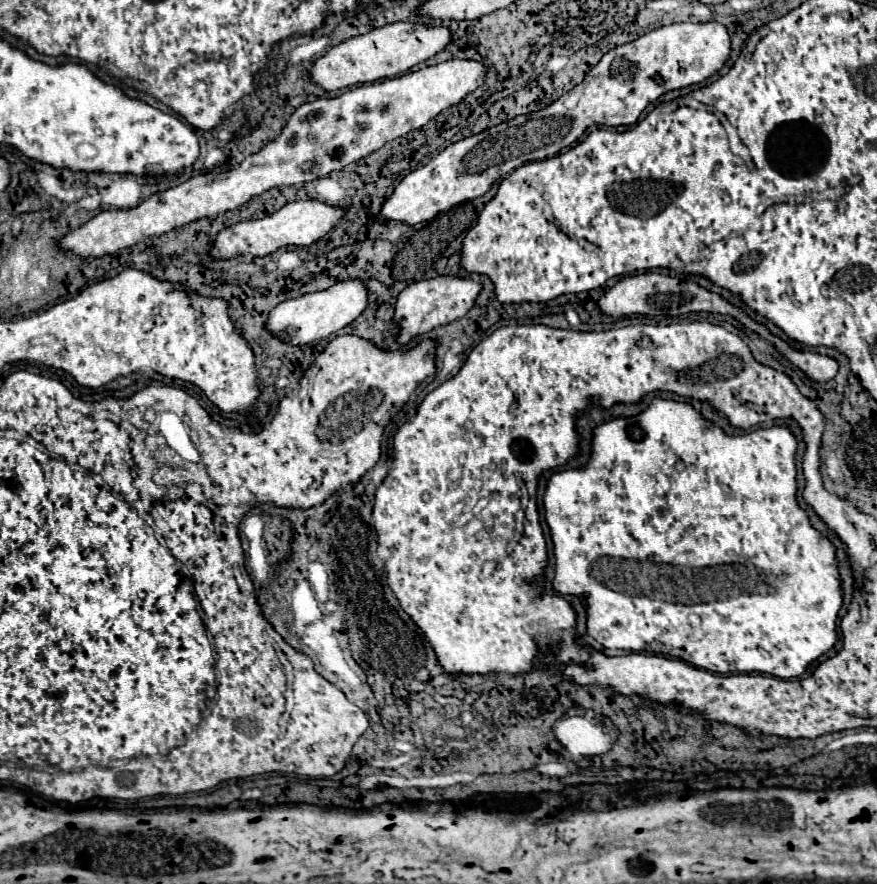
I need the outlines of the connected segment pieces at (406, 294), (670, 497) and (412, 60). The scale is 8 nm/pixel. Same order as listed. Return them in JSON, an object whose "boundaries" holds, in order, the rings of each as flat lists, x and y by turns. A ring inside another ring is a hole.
{"boundaries":[[[437,275,433,279,423,279,411,283,405,291,401,291,397,303,395,303,395,323,401,327,397,341,407,343,411,337,427,333,439,325,451,323,459,317,463,317,473,305,477,295,481,293,481,283,473,279,461,279,453,275]],[[655,397,649,403,649,407,635,417,619,417,619,419,597,425,593,429,591,457,587,465,581,469,553,473,547,481,547,489,543,495,545,521,551,531,553,555,555,555,553,589,561,595,575,595,575,593,581,595,581,603,587,607,587,635,599,641,605,649,623,649,623,651,635,651,635,653,639,651,661,653,661,655,681,659,693,667,703,667,715,673,761,671,761,673,769,673,781,679,793,679,793,677,803,675,815,659,831,651,839,641,837,617,843,605,843,589,841,589,839,575,837,575,839,559,837,559,835,545,831,543,831,539,821,535,809,523,807,511,801,509,795,499,795,491,799,489,799,483,795,479,795,473,797,473,795,453,797,453,797,439,789,431,787,425,761,427,761,429,755,429,743,435,727,435,713,421,707,421,691,403,681,403,673,399,661,399,661,397],[629,425,637,425,643,431,643,439,639,441,631,439],[727,575,731,577,731,581,725,579],[727,583,731,583,731,593,723,591,727,589],[725,597,727,599,737,597,737,599,725,601],[697,637,707,639,709,643,707,645,703,643,699,649]],[[391,23,373,29,365,35,351,37,339,45,333,45,307,69,309,79,325,91,337,91,357,83,373,83,385,77,395,77,411,67,427,61,447,47,451,33,447,27,425,27,421,23]]]}

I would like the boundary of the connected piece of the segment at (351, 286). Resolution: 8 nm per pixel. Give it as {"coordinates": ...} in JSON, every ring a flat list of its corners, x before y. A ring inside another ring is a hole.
{"coordinates":[[345,279,331,285,329,289,307,293,303,297,279,303,267,319,267,329,275,337,289,341,293,345,315,343,353,323,365,311,365,307,367,307,367,285,361,279]]}

